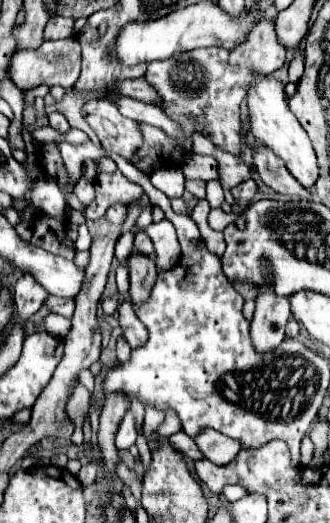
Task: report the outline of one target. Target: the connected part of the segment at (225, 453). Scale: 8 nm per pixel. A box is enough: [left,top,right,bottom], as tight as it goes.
[193,429,241,465]

